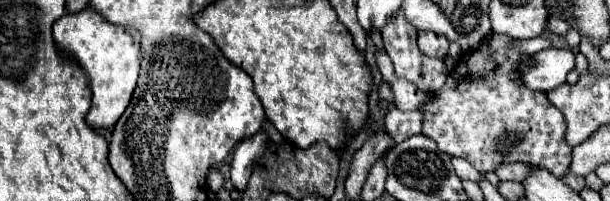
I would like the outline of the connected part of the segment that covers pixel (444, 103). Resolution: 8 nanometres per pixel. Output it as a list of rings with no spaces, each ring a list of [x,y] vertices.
[[[490,33],[480,43],[478,49],[466,53],[460,59],[456,73],[450,75],[446,79],[446,85],[440,91],[432,93],[432,97],[420,107],[420,111],[424,113],[422,133],[432,141],[436,141],[442,153],[466,159],[480,173],[494,171],[502,161],[520,161],[520,163],[540,165],[548,169],[552,175],[562,177],[570,163],[570,151],[572,151],[572,147],[566,145],[564,141],[564,131],[566,131],[564,115],[546,99],[542,91],[532,91],[520,85],[520,77],[516,71],[518,65],[528,59],[528,55],[520,55],[512,47],[512,41],[514,39],[506,35]]]

